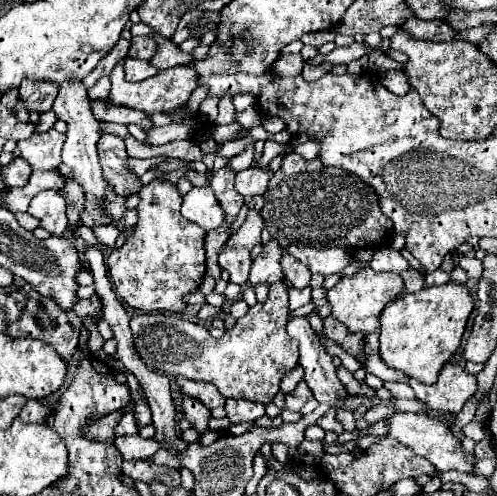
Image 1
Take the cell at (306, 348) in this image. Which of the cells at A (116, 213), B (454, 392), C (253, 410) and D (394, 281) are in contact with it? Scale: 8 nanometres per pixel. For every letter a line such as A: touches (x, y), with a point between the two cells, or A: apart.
A: apart
B: apart
C: apart
D: apart

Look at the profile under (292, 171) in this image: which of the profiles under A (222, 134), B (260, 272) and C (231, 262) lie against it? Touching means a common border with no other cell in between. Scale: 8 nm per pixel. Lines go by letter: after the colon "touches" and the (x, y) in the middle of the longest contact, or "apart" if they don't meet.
A: apart
B: touches (278, 242)
C: touches (262, 219)

